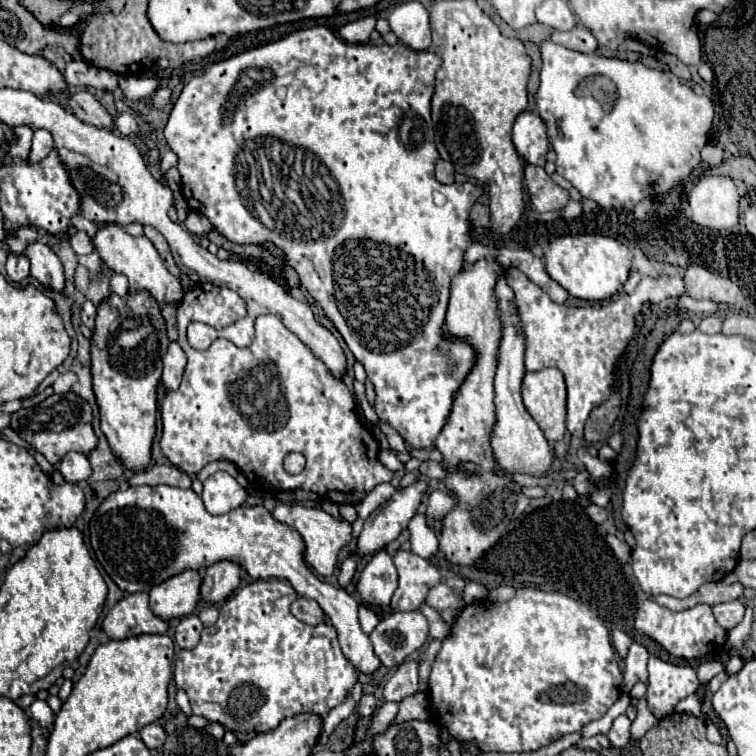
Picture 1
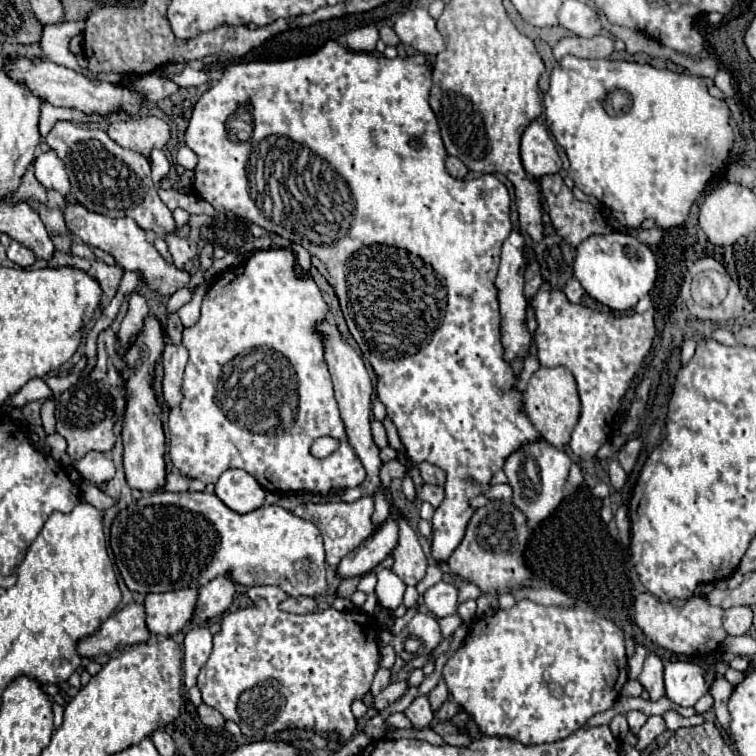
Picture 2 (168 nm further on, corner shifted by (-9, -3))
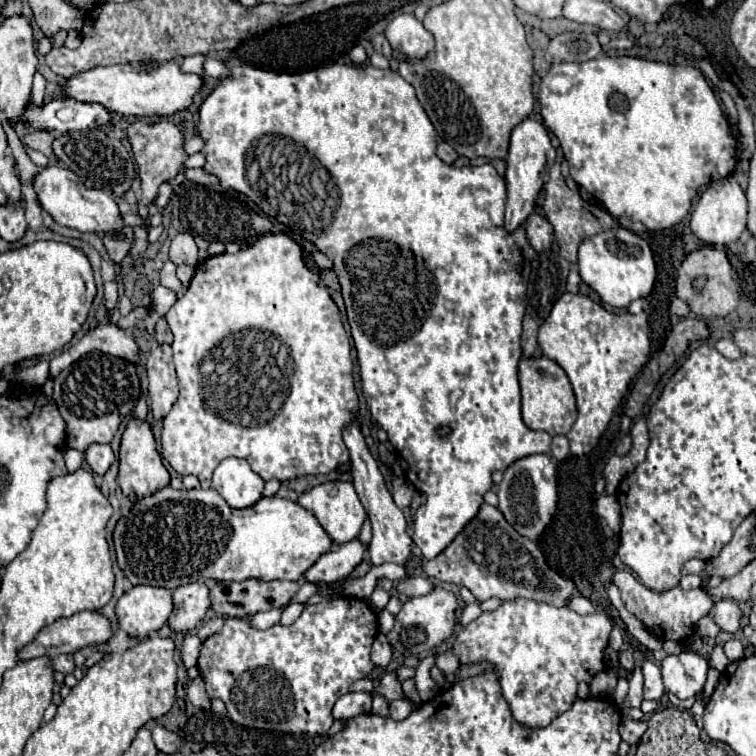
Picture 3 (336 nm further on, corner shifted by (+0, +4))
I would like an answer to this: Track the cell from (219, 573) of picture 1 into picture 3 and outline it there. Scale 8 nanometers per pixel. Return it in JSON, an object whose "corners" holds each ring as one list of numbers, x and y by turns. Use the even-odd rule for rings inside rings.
{"corners":[[199,581,177,587,173,591,173,601,175,601,175,609,169,617,169,627,181,633,193,631,205,617,207,609,211,607,209,587]]}

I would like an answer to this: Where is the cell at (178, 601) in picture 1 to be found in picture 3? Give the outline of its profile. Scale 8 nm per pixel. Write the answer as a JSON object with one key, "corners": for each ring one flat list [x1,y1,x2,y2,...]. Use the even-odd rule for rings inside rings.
{"corners":[[137,585,117,601,119,627,133,639,159,631,173,611,173,591,165,587]]}

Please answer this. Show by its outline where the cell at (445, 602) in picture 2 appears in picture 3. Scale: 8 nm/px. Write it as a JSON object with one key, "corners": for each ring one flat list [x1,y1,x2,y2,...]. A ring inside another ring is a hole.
{"corners":[[407,577,397,585,397,591,407,597,421,597,421,595,429,595,433,587,435,585,429,577]]}

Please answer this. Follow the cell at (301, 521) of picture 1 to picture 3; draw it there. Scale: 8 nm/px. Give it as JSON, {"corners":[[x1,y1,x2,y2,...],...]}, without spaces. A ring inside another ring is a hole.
{"corners":[[335,481,335,483,317,485,311,491,303,493,297,499,297,503,317,517,317,521,321,523,321,527,325,529,325,533,329,535,329,539,333,543,347,543,351,539,355,539,359,535,359,531,361,531,361,525,363,525,365,517,367,517,361,501,357,497,357,491,355,491,355,487,351,483]]}

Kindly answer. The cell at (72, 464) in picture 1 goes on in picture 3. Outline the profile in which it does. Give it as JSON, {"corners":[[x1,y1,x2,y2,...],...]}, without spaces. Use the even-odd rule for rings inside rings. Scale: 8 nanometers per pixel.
{"corners":[[93,443,87,451,85,451,85,463,89,465,89,469,97,475,105,475,107,469,111,467,115,455,111,451,109,445,97,445]]}

